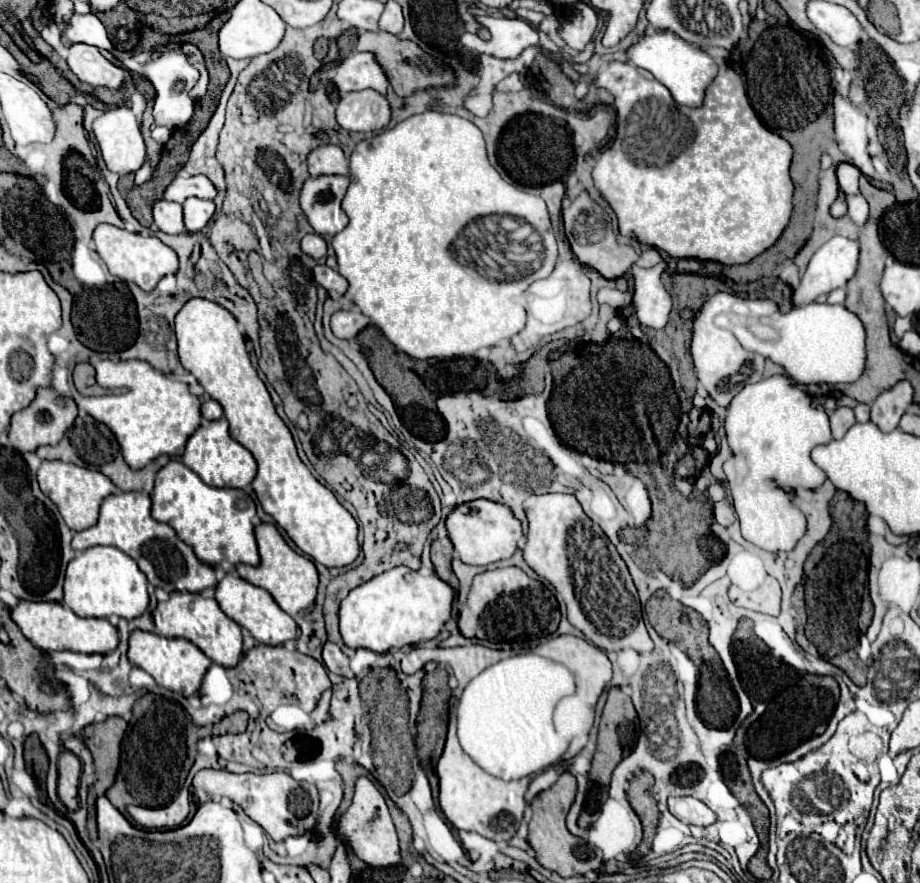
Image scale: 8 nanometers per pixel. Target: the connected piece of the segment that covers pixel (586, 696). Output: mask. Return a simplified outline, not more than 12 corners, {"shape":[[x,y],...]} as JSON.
{"shape":[[560,635],[544,655],[578,683],[554,709],[570,739],[566,759],[588,741],[594,707],[612,677],[608,655],[586,639]]}

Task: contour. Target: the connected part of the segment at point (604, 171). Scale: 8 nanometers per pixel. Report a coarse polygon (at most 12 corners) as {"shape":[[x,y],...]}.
{"shape":[[612,61],[594,187],[622,237],[748,263],[792,147],[722,67],[700,107]]}

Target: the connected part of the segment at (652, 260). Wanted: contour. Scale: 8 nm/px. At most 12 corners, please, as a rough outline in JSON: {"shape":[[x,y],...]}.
{"shape":[[646,249],[636,265],[648,269],[662,261],[656,249]]}

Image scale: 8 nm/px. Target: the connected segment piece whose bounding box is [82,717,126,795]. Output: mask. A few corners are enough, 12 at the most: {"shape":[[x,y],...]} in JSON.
{"shape":[[122,717],[84,727],[98,795],[112,785],[126,731]]}

